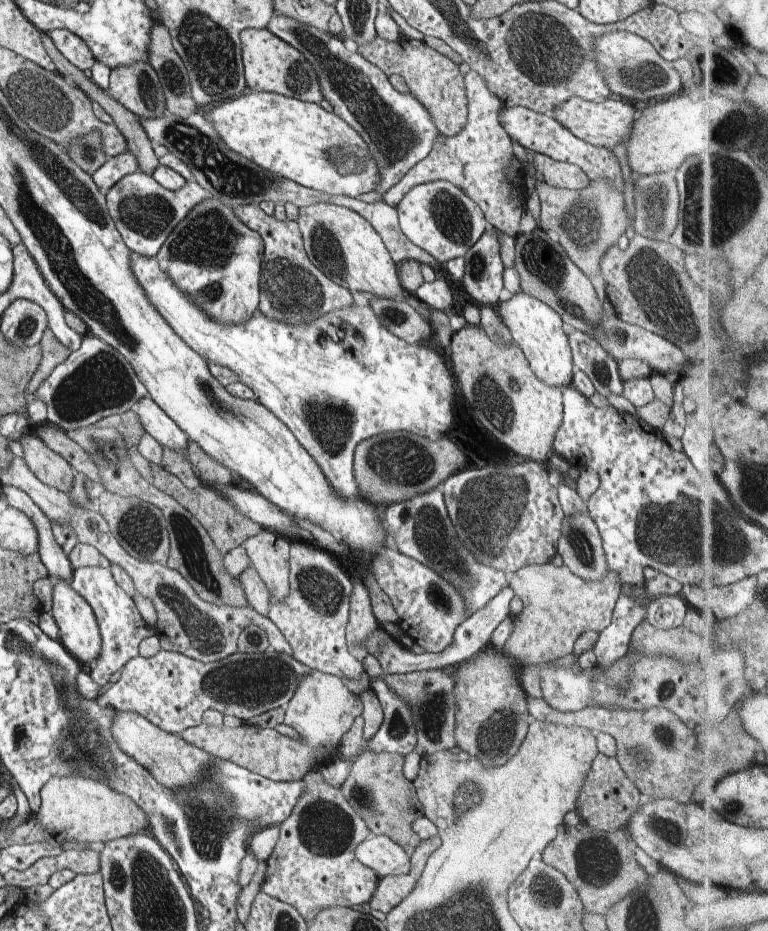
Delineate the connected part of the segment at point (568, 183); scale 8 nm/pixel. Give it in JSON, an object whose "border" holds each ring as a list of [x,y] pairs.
{"border":[[[534,153],[534,168],[550,186],[579,191],[585,189],[590,180],[588,175],[575,164],[557,161],[542,153]]]}

